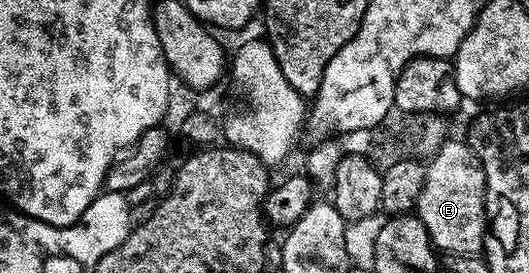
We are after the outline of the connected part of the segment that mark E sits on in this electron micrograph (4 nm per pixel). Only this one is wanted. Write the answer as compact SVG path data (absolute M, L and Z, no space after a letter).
M446 140L428 159L416 215L427 228L434 247L446 255L480 255L485 249L485 173L468 141Z

